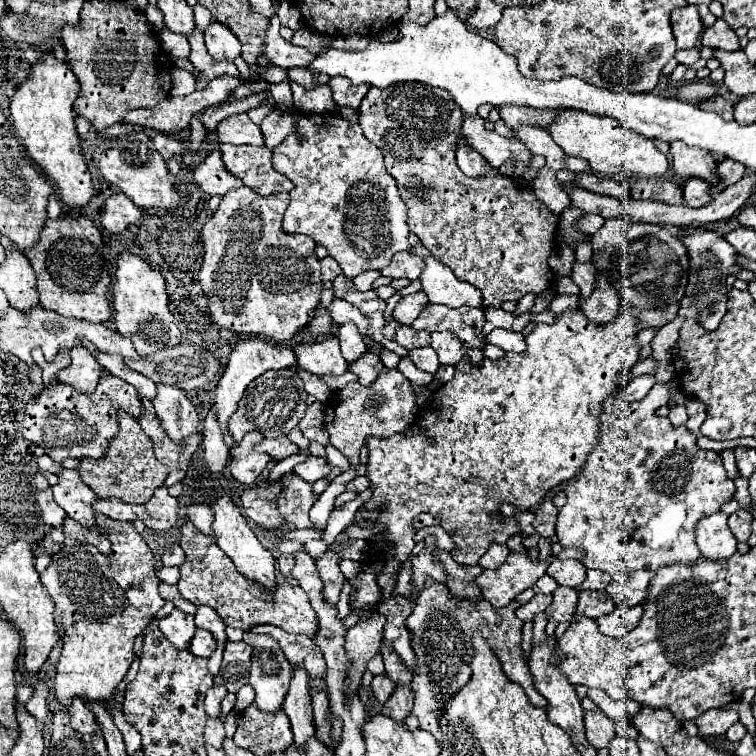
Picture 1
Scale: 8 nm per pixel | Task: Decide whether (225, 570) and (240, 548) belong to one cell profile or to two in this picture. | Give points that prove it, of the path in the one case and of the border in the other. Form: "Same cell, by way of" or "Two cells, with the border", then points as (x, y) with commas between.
Two cells, with the border (215, 540), (216, 544), (226, 553), (226, 556), (234, 562), (238, 572), (242, 576), (263, 586), (266, 592), (275, 594), (279, 577)

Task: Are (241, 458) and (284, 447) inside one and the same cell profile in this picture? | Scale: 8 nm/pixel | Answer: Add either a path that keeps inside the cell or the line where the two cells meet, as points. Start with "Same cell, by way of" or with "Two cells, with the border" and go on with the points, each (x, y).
Two cells, with the border (265, 438), (265, 440), (259, 446), (255, 447), (255, 449), (258, 452), (263, 452), (267, 453), (267, 455), (270, 455), (272, 464)

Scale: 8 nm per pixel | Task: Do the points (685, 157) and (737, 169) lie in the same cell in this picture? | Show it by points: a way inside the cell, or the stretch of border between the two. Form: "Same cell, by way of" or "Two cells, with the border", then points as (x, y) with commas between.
Two cells, with the border (712, 186), (717, 185), (719, 179), (719, 176), (716, 174), (717, 162)

